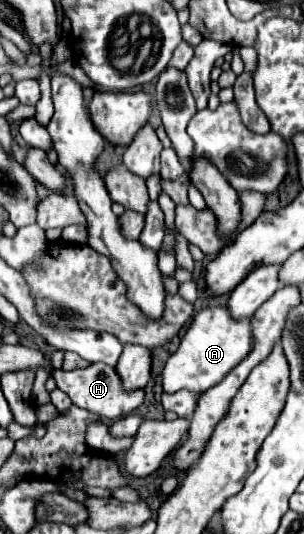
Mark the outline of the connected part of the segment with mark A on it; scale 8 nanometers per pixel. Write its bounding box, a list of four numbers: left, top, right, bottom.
[163,306,253,394]

